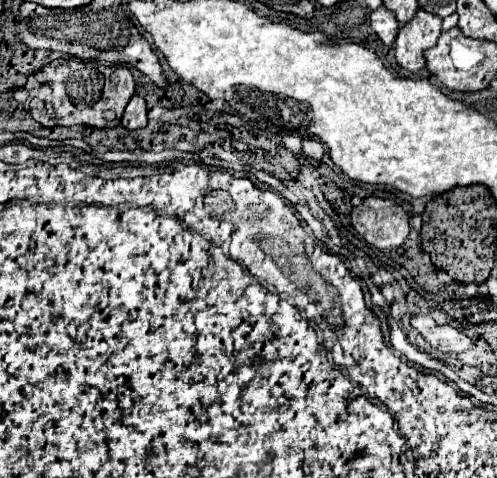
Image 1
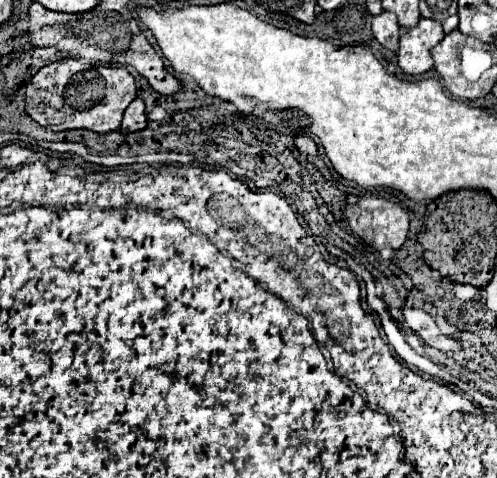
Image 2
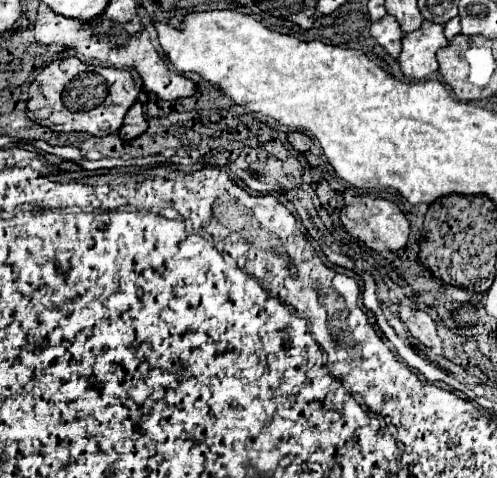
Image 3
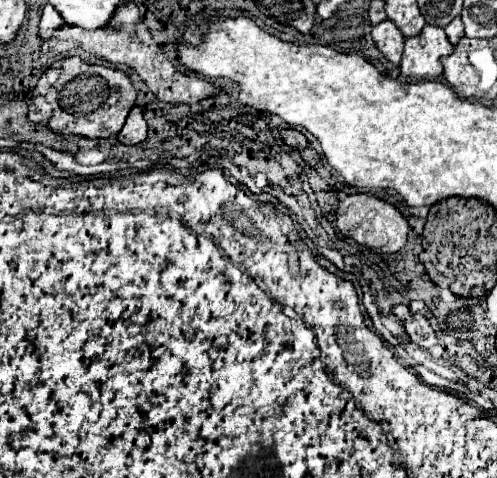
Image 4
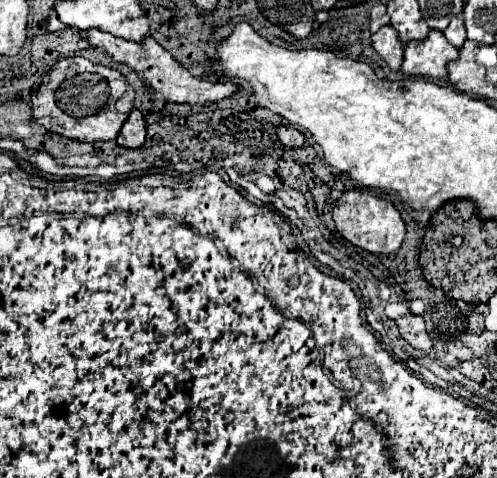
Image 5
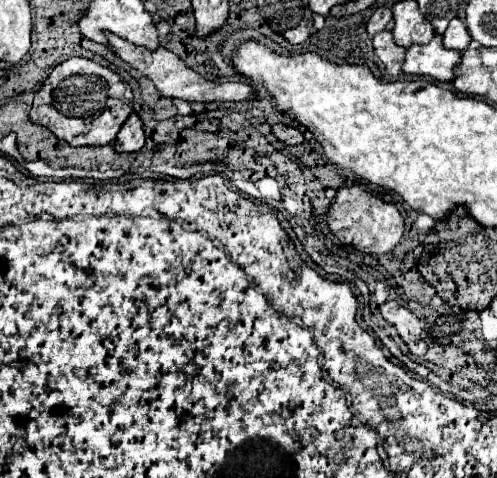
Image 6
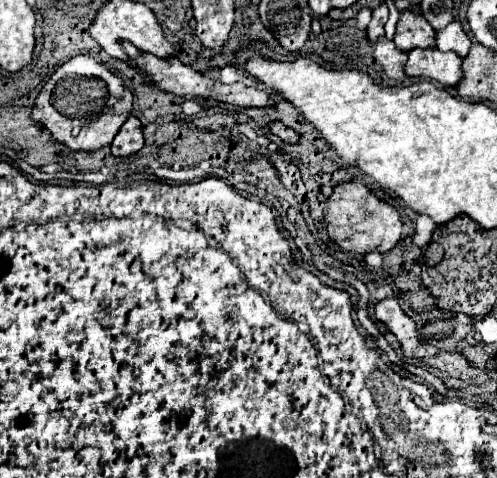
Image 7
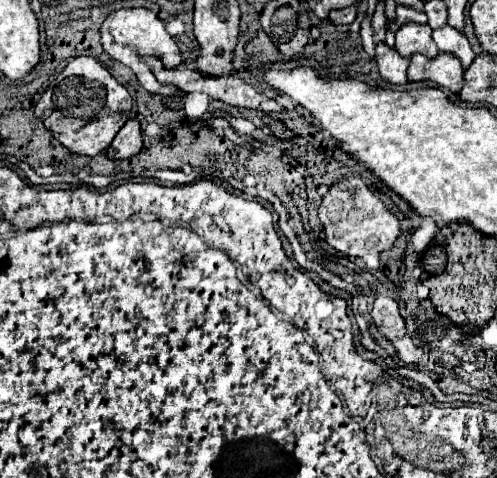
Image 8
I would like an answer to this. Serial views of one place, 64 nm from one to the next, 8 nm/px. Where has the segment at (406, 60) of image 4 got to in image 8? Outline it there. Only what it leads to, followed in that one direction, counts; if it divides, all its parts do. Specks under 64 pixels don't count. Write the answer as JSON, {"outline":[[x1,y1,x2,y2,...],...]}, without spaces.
{"outline":[[440,52,436,58,428,58,424,54,416,54,410,58,408,66,408,80,430,80,438,86,448,88,450,92,458,94,464,78,462,78,462,64,454,54]]}

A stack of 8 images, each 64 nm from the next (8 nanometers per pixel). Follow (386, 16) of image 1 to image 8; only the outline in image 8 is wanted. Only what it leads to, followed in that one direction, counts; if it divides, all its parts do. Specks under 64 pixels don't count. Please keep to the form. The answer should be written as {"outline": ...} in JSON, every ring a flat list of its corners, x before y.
{"outline":[[386,42,376,44,376,62,380,76,392,84,406,84,406,68,410,64,408,58,394,52,396,48,390,48]]}

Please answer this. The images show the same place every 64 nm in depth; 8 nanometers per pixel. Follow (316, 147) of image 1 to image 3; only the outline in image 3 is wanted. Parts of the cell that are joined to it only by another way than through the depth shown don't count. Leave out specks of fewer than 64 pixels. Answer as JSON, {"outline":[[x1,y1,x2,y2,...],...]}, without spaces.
{"outline":[[292,132,292,134,288,134,288,142,298,150,298,152,308,152,314,144,312,144,312,140,310,140,310,136,306,136,306,134,302,134,302,132]]}

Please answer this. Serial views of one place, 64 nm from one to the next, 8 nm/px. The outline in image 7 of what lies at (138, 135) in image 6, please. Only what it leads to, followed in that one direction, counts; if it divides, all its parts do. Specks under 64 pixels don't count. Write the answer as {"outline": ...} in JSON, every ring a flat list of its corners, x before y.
{"outline":[[130,116,110,146,112,154,114,156,130,156,130,154,136,154,142,146,144,146,142,124,136,116]]}

